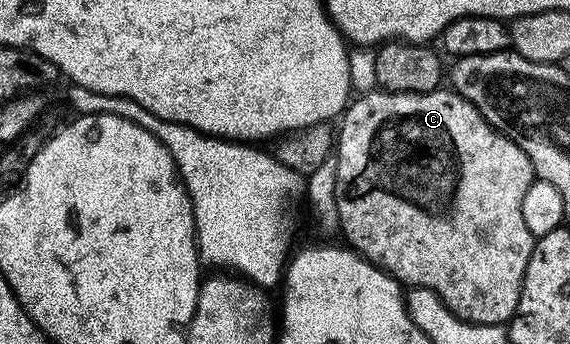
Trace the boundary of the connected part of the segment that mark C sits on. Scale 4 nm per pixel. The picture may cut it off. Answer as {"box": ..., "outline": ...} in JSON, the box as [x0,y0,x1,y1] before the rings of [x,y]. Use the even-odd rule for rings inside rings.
{"box":[335,88,535,326],"outline":[[[438,88],[426,94],[390,94],[388,90],[378,89],[376,92],[354,97],[352,101],[348,103],[344,113],[340,115],[339,123],[340,122],[341,128],[339,124],[339,129],[335,134],[335,155],[338,160],[338,179],[335,180],[335,200],[338,204],[339,230],[340,233],[345,233],[346,240],[344,239],[344,241],[348,243],[352,249],[356,250],[361,257],[366,258],[368,262],[372,262],[373,265],[380,268],[380,270],[384,270],[385,273],[390,274],[392,278],[396,278],[398,282],[404,284],[406,287],[422,286],[423,288],[431,288],[431,292],[435,292],[441,297],[442,304],[457,318],[463,319],[464,322],[474,322],[475,324],[483,324],[484,326],[500,326],[508,323],[509,319],[513,317],[514,312],[517,311],[523,276],[527,272],[527,264],[531,260],[531,252],[533,251],[535,241],[534,234],[530,232],[526,222],[523,221],[523,196],[527,196],[527,188],[535,180],[533,165],[529,157],[523,152],[523,148],[519,148],[510,138],[500,134],[493,126],[489,126],[487,120],[483,120],[481,113],[467,100],[463,100],[463,96],[459,96],[456,90],[452,88]]]}

